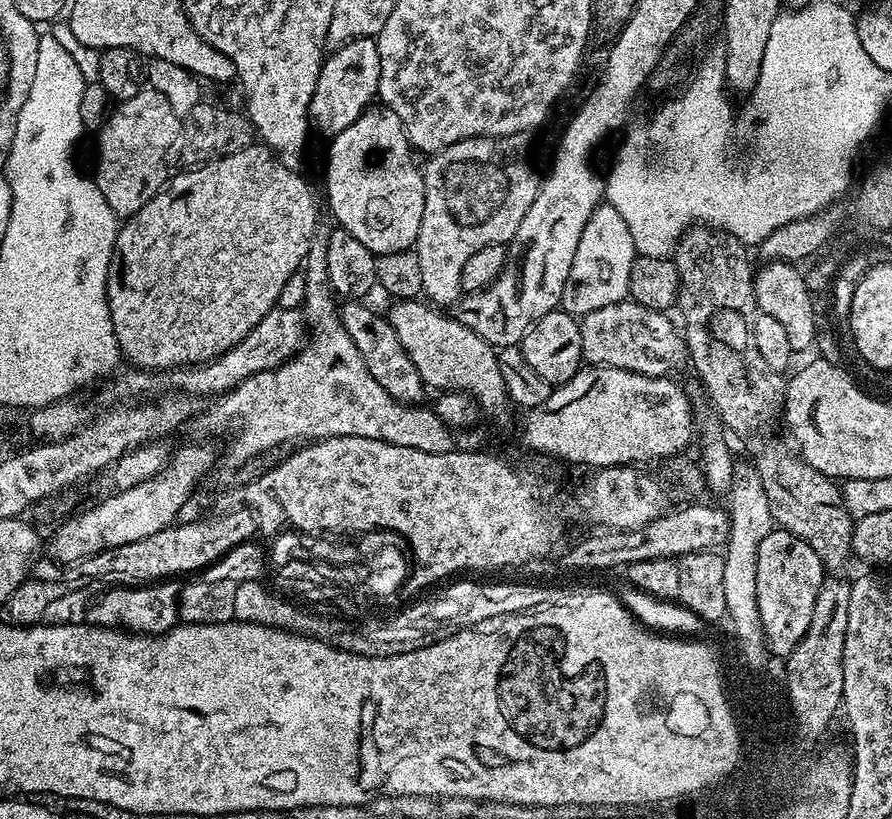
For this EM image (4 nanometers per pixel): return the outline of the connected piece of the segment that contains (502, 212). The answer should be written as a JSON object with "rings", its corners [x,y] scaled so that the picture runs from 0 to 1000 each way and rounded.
{"rings":[[[533,166],[509,173],[509,178],[500,178],[494,186],[479,192],[480,201],[476,199],[473,205],[475,260],[464,306],[469,310],[469,321],[473,324],[474,360],[485,372],[510,372],[518,361],[516,346],[522,320],[545,300],[568,299],[581,281],[585,266],[590,266],[590,256],[594,256],[605,231],[607,216],[601,215],[596,206],[585,172],[583,166]]]}

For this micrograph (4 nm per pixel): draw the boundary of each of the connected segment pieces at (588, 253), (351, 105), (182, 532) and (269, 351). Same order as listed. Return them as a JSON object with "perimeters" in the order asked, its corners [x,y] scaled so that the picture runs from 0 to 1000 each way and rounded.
{"perimeters":[[[[679,264],[679,300],[670,300],[673,286],[670,274],[657,271],[652,281],[652,291],[648,291],[648,305],[643,310],[643,325],[639,325],[639,339],[635,339],[635,354],[628,365],[628,376],[641,386],[651,388],[675,374],[684,374],[705,365],[706,330],[714,315],[711,291],[706,286],[706,276],[692,264]]],[[[417,44],[393,49],[391,54],[373,62],[359,83],[345,131],[349,155],[353,160],[355,156],[364,168],[371,168],[383,164],[388,154],[397,154],[399,145],[423,121],[425,94],[424,56]]],[[[272,618],[259,621],[240,632],[226,632],[215,637],[200,637],[188,645],[182,645],[166,657],[141,663],[112,673],[108,678],[90,683],[90,694],[94,694],[94,708],[117,706],[119,703],[139,703],[140,709],[155,713],[168,713],[195,706],[220,696],[228,697],[241,689],[260,670],[275,665],[290,648],[289,634],[285,625]]],[[[313,374],[305,377],[303,383],[298,383],[298,388],[294,388],[294,393],[289,393],[289,398],[285,398],[285,403],[280,403],[280,408],[276,408],[276,413],[271,413],[271,418],[267,418],[258,427],[253,427],[247,435],[232,440],[230,444],[212,444],[209,449],[195,449],[187,455],[188,464],[194,475],[203,479],[210,479],[216,486],[225,486],[224,484],[238,484],[233,486],[242,486],[248,481],[263,474],[270,464],[275,464],[277,459],[284,459],[290,454],[302,454],[304,449],[312,449],[320,444],[322,440],[326,440],[343,419],[343,392],[340,380],[336,376],[315,376]]]]}

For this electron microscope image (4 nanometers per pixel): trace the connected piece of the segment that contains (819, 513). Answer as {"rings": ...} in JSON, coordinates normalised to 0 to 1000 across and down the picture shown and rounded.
{"rings":[[[865,537],[857,542],[845,565],[854,584],[865,634],[878,648],[899,657],[917,676],[925,695],[942,694],[956,678],[955,647],[957,631],[946,615],[943,595],[933,582],[913,574],[887,546],[870,547]]]}

